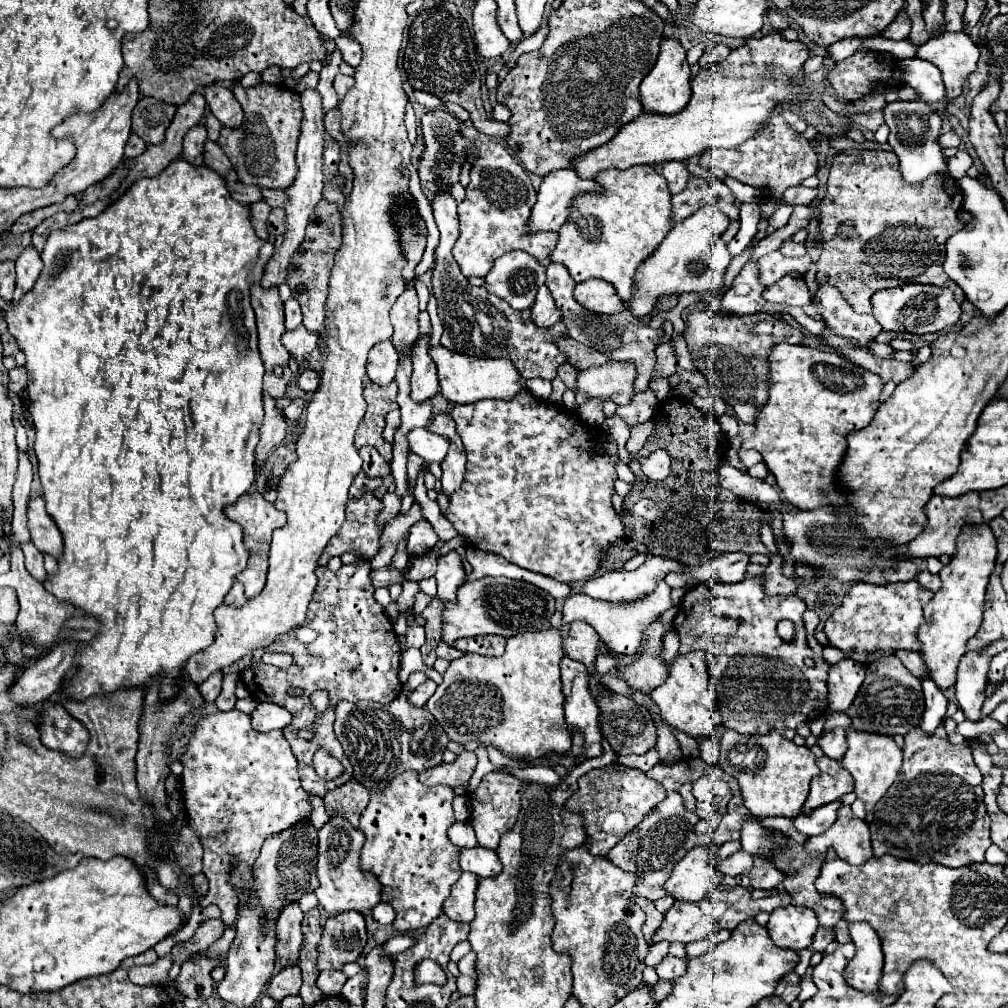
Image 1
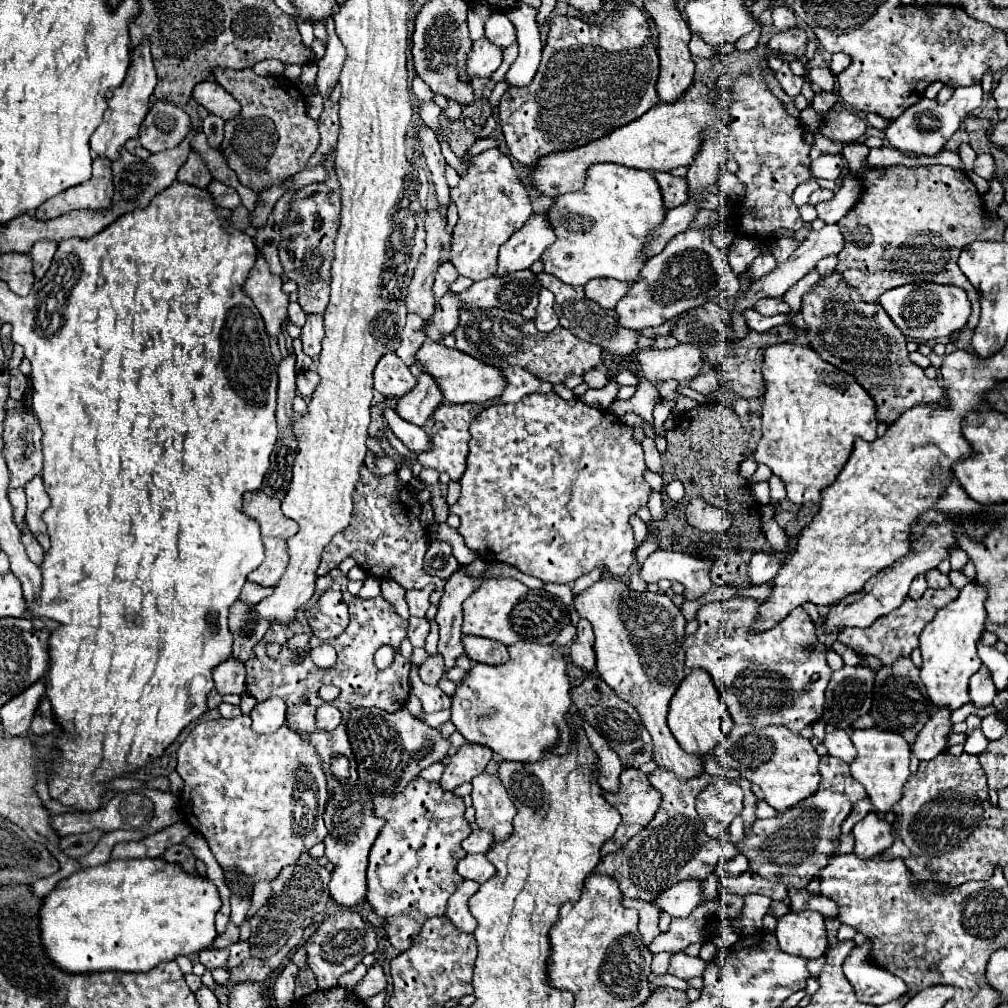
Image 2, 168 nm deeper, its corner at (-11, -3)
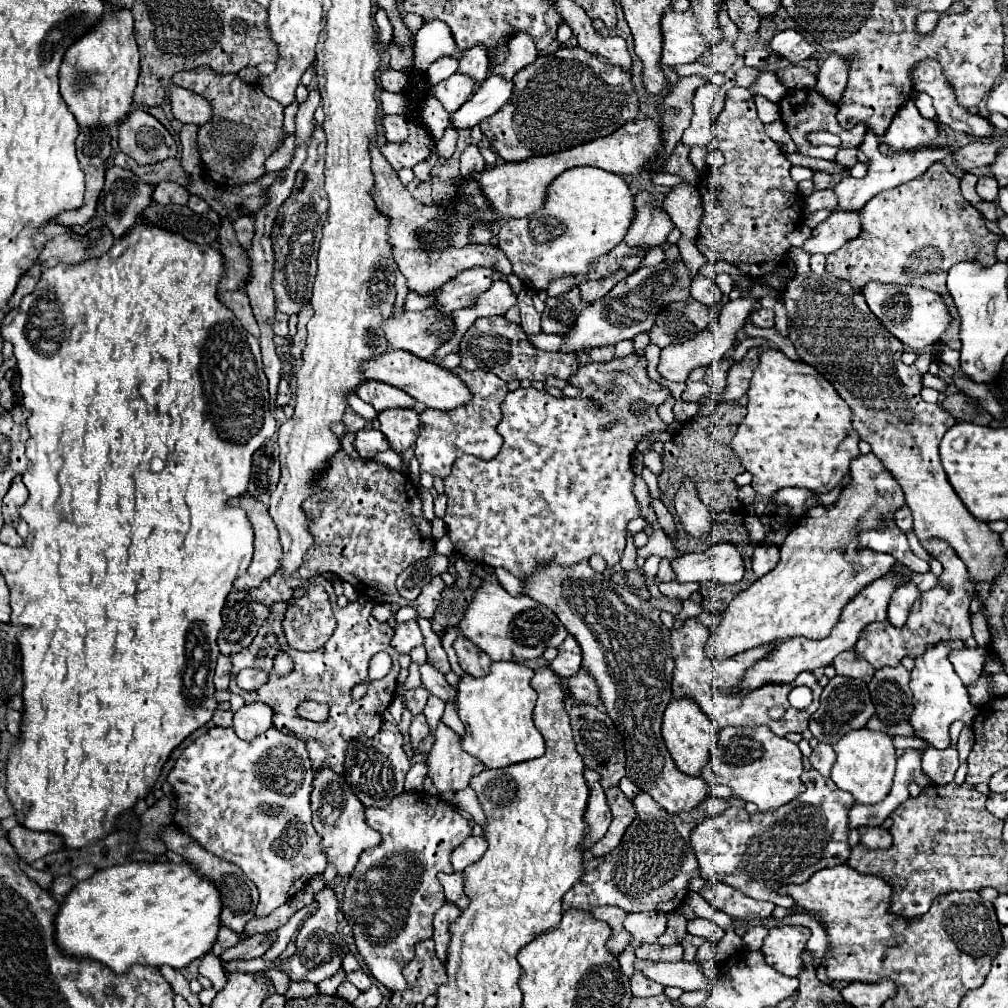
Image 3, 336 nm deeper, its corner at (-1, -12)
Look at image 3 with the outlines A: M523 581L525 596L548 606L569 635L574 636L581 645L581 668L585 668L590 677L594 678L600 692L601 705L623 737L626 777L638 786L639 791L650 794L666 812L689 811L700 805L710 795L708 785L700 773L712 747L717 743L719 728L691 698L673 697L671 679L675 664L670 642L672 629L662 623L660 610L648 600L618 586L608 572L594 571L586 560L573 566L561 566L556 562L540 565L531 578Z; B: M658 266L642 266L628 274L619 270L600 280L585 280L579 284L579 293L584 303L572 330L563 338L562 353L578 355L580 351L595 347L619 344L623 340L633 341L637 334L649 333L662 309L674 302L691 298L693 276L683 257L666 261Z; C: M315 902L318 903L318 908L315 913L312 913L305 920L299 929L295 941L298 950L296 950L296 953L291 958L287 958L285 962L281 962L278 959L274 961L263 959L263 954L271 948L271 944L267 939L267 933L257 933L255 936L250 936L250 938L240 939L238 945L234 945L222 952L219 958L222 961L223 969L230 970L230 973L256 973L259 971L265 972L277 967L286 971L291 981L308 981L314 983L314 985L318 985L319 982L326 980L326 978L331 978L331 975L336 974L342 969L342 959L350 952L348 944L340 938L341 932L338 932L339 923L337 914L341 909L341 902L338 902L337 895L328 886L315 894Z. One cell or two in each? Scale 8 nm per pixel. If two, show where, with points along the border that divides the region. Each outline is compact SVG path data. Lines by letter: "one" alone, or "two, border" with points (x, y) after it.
A: two, border (673, 697), (662, 714), (661, 737), (679, 769), (686, 774), (699, 774)
B: two, border (628, 275), (591, 304), (584, 304)
C: two, border (261, 957), (241, 959), (222, 962)

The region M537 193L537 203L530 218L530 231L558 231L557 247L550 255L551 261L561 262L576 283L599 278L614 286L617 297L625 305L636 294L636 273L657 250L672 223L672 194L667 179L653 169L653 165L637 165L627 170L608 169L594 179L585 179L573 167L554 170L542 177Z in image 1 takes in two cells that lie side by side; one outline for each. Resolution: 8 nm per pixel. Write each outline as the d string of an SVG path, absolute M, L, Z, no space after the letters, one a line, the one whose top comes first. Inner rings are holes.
M637 165L627 170L608 169L597 174L594 181L601 183L602 193L585 194L577 197L572 214L559 232L557 247L550 255L551 261L561 262L569 270L571 278L576 283L599 278L614 286L617 297L625 305L632 301L636 294L636 273L641 264L646 262L657 250L672 223L672 194L669 191L667 179L653 169L653 165Z
M573 167L554 170L542 177L543 182L537 193L537 203L533 207L530 218L530 231L559 231L568 221L577 197L585 194L602 193L603 187L594 179L585 179Z

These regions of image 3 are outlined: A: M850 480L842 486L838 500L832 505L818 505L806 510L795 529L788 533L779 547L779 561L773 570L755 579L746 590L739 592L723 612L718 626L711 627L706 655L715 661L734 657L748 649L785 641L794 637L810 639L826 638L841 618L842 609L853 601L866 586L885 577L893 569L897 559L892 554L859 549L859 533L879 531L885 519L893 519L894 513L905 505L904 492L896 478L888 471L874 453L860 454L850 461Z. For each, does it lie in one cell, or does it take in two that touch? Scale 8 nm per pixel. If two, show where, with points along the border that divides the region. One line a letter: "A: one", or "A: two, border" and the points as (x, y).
A: one

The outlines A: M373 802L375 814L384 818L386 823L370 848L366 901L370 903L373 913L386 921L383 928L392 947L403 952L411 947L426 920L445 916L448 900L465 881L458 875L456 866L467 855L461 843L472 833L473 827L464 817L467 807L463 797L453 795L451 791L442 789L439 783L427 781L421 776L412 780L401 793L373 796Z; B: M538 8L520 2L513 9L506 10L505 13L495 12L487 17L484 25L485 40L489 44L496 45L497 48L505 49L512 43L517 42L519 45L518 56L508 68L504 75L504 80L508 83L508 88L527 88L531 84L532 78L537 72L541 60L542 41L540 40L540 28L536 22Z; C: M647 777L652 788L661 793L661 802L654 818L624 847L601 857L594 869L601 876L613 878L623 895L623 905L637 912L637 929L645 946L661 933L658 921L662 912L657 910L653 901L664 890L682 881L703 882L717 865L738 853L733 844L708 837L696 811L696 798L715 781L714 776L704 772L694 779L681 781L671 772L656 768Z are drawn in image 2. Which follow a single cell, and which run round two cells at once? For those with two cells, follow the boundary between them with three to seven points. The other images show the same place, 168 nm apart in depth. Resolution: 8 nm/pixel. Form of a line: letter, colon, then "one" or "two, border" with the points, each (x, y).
A: one
B: two, border (504, 13), (515, 27), (517, 41)
C: two, border (623, 898), (640, 898), (652, 902)

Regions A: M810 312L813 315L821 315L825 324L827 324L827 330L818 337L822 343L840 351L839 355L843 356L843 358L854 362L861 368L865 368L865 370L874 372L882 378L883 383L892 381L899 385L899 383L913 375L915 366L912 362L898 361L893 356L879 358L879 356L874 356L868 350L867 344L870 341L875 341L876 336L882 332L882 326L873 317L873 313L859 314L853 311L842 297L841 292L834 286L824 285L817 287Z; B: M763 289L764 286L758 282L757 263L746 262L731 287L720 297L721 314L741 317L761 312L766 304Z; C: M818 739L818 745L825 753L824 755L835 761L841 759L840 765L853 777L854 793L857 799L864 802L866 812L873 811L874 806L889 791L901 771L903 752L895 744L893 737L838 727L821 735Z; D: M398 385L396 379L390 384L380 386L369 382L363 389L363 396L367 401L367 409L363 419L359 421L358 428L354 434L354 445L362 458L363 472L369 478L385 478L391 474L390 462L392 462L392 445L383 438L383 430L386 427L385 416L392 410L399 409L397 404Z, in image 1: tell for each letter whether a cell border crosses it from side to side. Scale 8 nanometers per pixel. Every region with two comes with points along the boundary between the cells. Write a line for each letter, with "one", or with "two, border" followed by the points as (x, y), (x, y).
A: one
B: one
C: two, border (846, 729), (847, 747), (842, 759)
D: two, border (358, 449), (363, 445), (372, 445), (389, 463)

